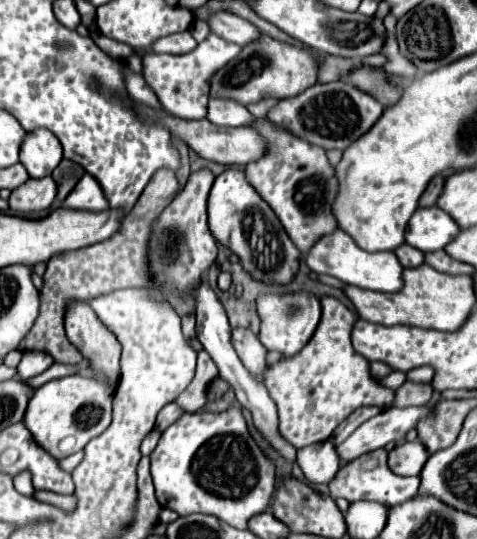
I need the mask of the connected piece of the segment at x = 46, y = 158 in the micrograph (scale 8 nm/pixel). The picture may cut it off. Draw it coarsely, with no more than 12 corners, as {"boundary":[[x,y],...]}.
{"boundary":[[38,129],[20,149],[32,179],[52,175],[62,161],[54,133]]}

